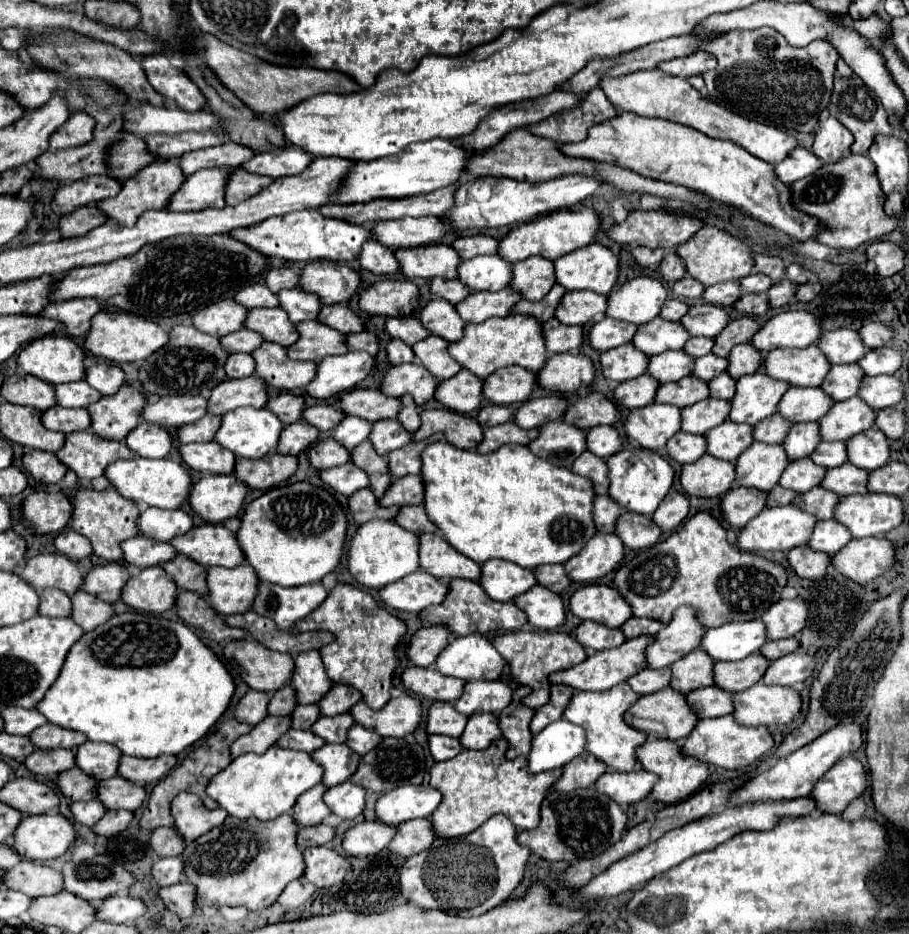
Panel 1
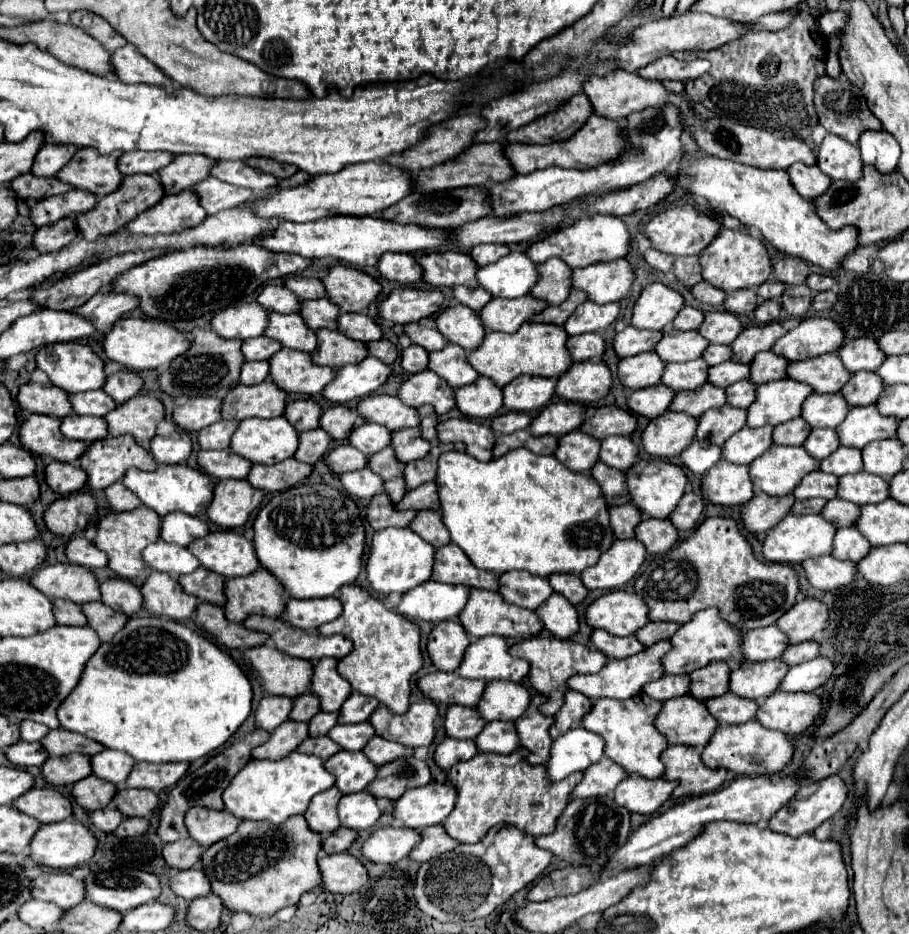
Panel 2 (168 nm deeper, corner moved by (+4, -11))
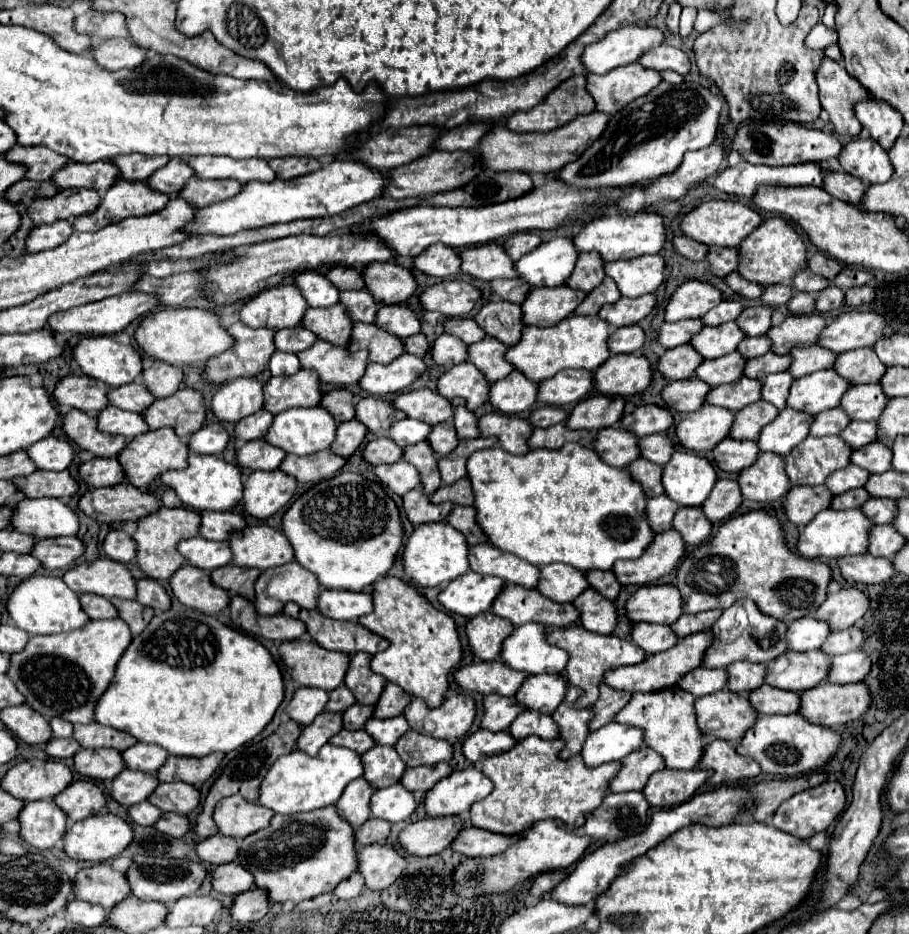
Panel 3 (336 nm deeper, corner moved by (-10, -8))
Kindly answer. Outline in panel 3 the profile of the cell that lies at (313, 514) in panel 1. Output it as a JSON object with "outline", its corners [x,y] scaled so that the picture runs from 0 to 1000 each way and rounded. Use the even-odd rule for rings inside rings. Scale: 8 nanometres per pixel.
{"outline":[[[373,506],[347,517],[311,554],[325,599],[347,613],[358,631],[399,633],[424,616],[443,584],[443,558],[437,539],[426,524],[395,506]]]}

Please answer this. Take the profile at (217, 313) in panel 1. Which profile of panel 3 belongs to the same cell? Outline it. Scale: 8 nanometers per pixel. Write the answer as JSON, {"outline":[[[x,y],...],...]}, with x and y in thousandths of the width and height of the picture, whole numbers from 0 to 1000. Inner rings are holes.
{"outline":[[[322,303],[322,305],[307,305],[281,316],[267,327],[263,337],[265,344],[272,346],[274,350],[311,352],[311,350],[327,350],[338,329],[340,327],[336,318]]]}

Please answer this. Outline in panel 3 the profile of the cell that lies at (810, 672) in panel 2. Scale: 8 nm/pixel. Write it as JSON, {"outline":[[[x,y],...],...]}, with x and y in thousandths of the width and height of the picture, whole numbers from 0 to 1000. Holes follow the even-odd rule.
{"outline":[[[943,695],[932,701],[916,703],[912,729],[943,731],[943,729],[949,729],[956,723],[956,718],[958,718],[958,703],[952,697]]]}

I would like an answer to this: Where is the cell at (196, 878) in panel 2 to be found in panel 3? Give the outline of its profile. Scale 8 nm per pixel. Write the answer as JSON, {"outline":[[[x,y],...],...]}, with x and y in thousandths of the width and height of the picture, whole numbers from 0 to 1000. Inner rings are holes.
{"outline":[[[248,924],[234,930],[232,945],[245,958],[263,958],[281,948],[281,939],[263,924]]]}

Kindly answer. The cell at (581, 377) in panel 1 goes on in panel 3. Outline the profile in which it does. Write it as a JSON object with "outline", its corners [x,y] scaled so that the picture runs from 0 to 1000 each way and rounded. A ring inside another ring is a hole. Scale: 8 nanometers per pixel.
{"outline":[[[672,380],[655,397],[655,419],[663,423],[707,421],[718,406],[716,389],[710,380]]]}

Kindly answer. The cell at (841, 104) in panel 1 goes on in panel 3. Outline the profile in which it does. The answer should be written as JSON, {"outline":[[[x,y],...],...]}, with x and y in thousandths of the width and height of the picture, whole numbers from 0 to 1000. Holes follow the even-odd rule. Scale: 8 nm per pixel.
{"outline":[[[905,61],[897,85],[901,91],[903,115],[912,121],[912,130],[919,134],[919,140],[923,145],[945,145],[947,132],[938,121],[938,112],[956,104],[954,95],[949,95],[949,91],[927,74],[927,67],[912,61]]]}

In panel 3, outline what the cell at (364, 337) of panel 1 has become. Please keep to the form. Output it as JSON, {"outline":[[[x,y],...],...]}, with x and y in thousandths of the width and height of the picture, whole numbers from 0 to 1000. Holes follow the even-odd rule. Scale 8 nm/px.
{"outline":[[[459,357],[459,359],[448,361],[443,367],[446,367],[448,378],[454,378],[459,382],[465,382],[472,376],[472,365],[470,365],[470,361],[465,357]]]}

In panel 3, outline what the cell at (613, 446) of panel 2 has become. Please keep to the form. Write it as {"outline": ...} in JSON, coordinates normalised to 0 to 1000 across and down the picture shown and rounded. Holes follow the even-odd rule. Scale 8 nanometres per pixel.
{"outline":[[[723,464],[723,466],[716,466],[716,468],[707,468],[703,472],[703,479],[705,479],[705,487],[723,498],[734,498],[740,483],[743,483],[743,476],[740,472],[729,466],[729,464]]]}

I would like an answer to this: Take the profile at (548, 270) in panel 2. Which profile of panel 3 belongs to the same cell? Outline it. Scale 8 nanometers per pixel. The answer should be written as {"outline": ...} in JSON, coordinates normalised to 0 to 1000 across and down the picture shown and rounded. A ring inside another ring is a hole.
{"outline":[[[657,269],[639,271],[637,284],[633,284],[633,292],[630,297],[624,299],[624,305],[648,314],[663,301],[663,297],[666,297],[666,279],[661,277],[661,273]]]}

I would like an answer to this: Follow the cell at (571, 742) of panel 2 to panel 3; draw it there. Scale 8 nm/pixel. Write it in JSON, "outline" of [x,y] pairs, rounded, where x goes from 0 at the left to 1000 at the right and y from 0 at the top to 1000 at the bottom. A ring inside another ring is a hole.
{"outline":[[[674,772],[672,776],[648,785],[639,808],[646,819],[657,821],[670,815],[681,815],[703,800],[707,800],[707,783],[703,778]]]}

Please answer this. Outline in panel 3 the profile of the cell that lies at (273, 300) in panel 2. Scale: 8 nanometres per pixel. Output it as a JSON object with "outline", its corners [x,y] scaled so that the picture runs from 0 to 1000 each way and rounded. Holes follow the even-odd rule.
{"outline":[[[349,290],[331,292],[325,303],[329,305],[333,318],[338,318],[340,329],[364,329],[373,324],[375,312],[355,292]]]}

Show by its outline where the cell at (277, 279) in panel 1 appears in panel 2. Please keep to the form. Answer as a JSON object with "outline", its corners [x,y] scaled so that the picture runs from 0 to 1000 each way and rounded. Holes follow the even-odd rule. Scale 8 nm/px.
{"outline":[[[320,293],[314,298],[314,308],[318,308],[329,321],[344,321],[344,319],[355,319],[358,317],[358,308],[353,304],[351,298],[344,296],[327,296]]]}

